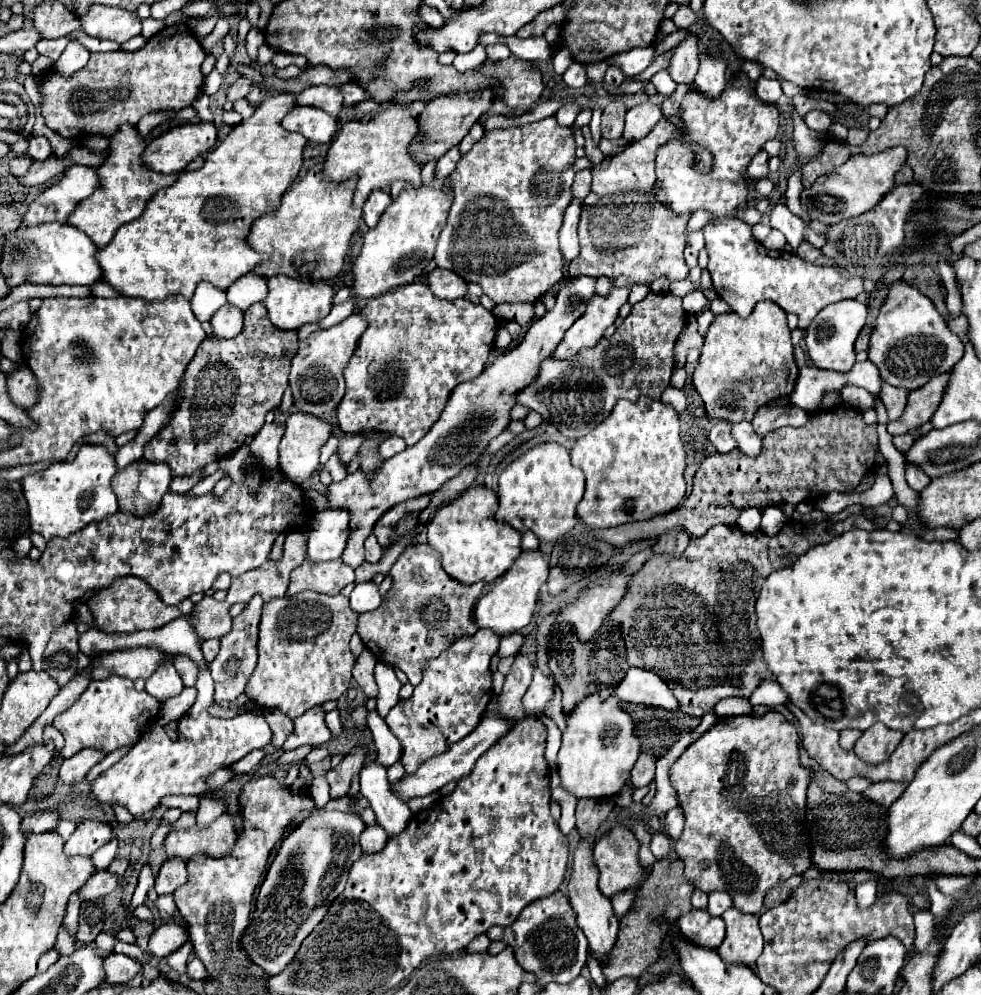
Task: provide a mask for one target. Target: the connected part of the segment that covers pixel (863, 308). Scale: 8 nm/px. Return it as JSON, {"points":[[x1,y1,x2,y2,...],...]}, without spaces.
{"points":[[840,300,826,308,822,308,812,324,806,328,806,352,816,368,834,370,834,372,850,372,854,366,854,342,866,324,868,306,858,300]]}

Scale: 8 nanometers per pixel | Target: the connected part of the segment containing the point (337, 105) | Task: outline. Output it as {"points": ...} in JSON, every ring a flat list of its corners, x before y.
{"points":[[310,86,310,88,302,90,300,94,296,94,296,104,314,106,314,108,320,108,320,110,336,116,342,110,342,94,338,92,338,88]]}

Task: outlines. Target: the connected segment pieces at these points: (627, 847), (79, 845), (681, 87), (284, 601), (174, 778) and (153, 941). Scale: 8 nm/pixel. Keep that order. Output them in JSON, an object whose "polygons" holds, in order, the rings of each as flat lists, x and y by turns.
{"polygons":[[[616,826,594,846,594,860,600,870,598,888,612,898,616,892,644,882,644,870,638,862,640,842,626,826]],[[82,820,78,828,68,838,64,852,70,856,92,856,100,846,110,842,114,838,114,832,108,824,98,820]],[[678,84,676,90,674,90,674,94,666,96,666,98,662,100,662,114,664,114,666,118,678,116,678,108,680,108,682,96,684,96,686,92,688,92,688,84]],[[300,592,294,596,274,598,264,604,260,632,258,632,258,664,252,672,244,694,250,702,256,702,260,708,276,708,284,712,290,720,298,718,302,712,320,706,328,700,338,700,352,682,352,670,356,658,348,648,350,636,356,632,358,614,348,606,348,598,342,594,314,594]],[[206,664,206,668,200,670,196,680,198,698,180,720,178,742,164,738,164,728,154,724,154,728,150,728,150,732,146,732,146,736,142,736,142,740,120,762,116,762,102,776,98,776,98,780,94,780,90,790,98,802,110,806,112,802,118,802,124,808,128,808,132,816,142,816,144,812,156,808,162,796,168,794,200,796,208,792,208,788,204,786,208,774,216,772,218,768,234,764,248,752,264,748,272,740,272,730,262,714,240,714,230,720,212,718,208,714,212,692,210,682,212,676]],[[166,922,162,924,152,936,150,936,150,950,156,956,168,956,170,952,174,952,176,948,180,948,188,938,188,930,182,930,180,926,176,926,174,922]]]}

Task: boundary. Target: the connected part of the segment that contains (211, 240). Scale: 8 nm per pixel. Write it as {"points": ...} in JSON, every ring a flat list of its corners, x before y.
{"points":[[274,94,266,98,256,106,248,120,236,124,226,138,206,154,202,168,192,172,184,170,178,174,178,180,172,186,158,190,148,200,144,214,120,226,110,244,96,252,96,262,102,268,102,280,124,298,144,298,154,302,164,300,170,294,182,294,190,300,198,282,206,280,216,288,226,290,236,278,244,276,258,262,266,260,266,256,256,254,246,244,246,234,252,220,278,208,282,194,294,182,302,166,302,150,306,144,304,136,290,134,280,128,280,120,290,106,294,106,294,94]]}

